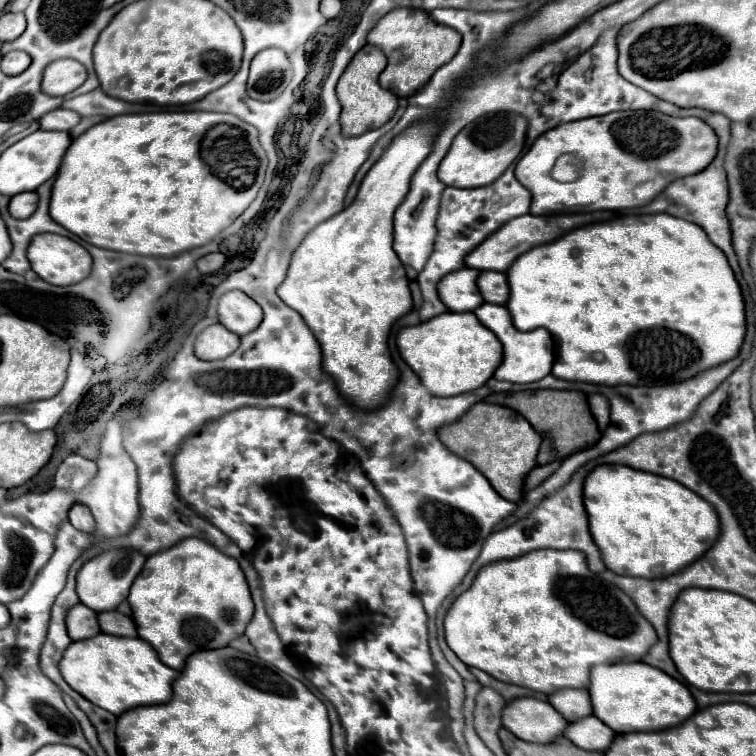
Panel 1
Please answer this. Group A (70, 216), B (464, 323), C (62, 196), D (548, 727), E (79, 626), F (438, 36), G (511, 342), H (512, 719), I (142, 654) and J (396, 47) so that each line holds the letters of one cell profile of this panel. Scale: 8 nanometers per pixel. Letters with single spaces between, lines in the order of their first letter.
A C
B
D H
E
F J
G
I

